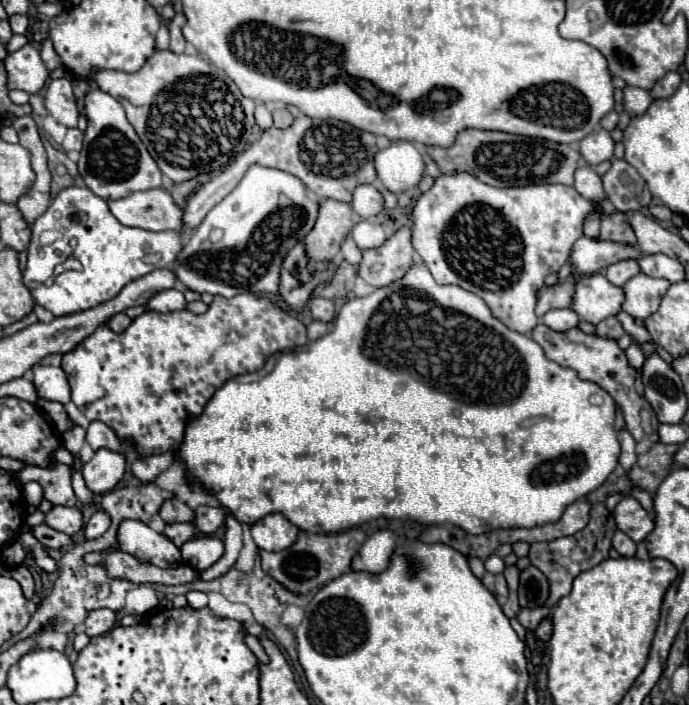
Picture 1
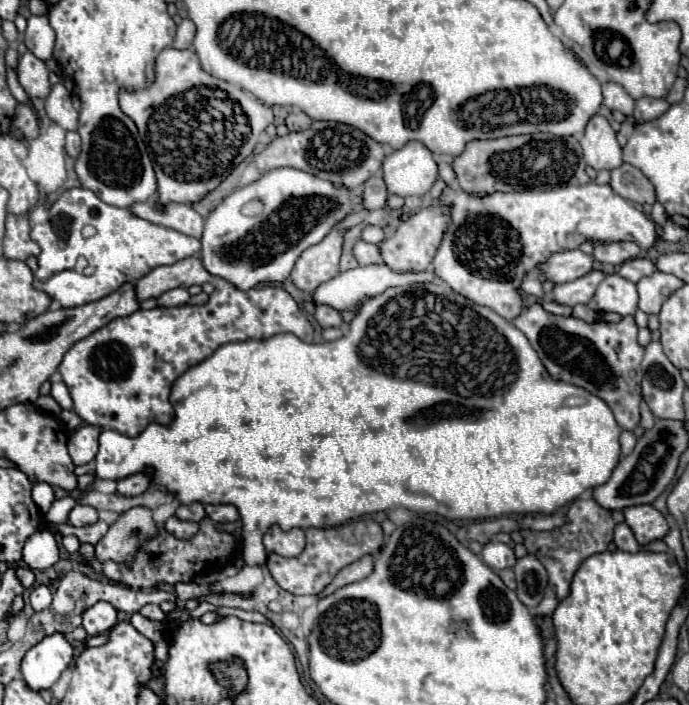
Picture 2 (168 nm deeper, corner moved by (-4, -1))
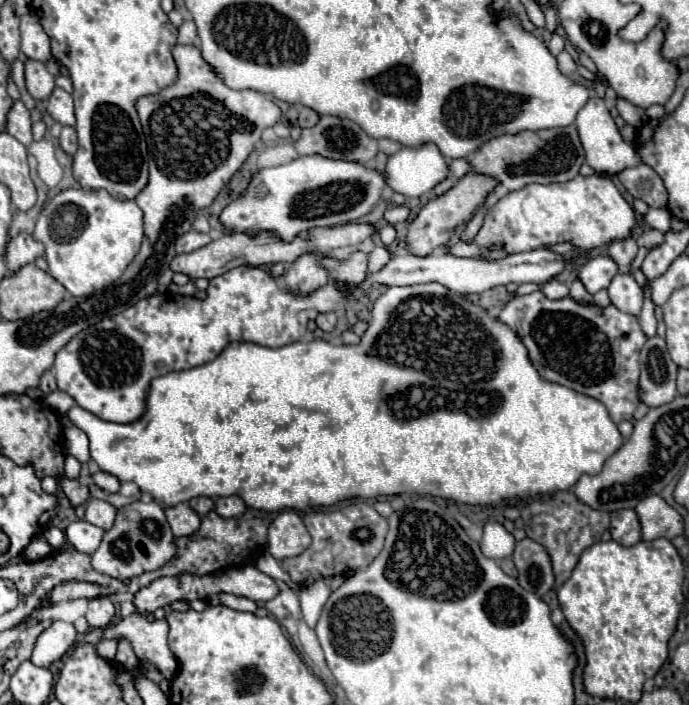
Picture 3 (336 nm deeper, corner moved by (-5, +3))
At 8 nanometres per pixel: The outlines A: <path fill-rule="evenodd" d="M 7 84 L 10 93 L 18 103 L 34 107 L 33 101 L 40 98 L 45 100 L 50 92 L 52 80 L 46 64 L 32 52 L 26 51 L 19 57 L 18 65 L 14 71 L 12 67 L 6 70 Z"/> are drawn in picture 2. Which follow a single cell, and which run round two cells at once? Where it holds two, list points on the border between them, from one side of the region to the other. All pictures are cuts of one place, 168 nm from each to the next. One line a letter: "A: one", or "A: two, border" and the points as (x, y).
A: two, border (15, 70), (19, 85), (32, 101)

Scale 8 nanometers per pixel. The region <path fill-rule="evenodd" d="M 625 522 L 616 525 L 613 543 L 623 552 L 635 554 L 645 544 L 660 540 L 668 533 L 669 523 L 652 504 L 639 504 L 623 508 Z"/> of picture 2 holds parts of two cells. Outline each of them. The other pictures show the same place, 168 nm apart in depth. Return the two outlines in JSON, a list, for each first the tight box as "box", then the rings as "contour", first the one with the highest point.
[{"box":[623,504,668,548],"contour":[[[652,504],[623,508],[623,515],[625,524],[632,530],[641,548],[653,540],[664,538],[668,533],[668,518],[656,510]]]},{"box":[613,522,641,554],"contour":[[[621,522],[621,524],[616,525],[616,528],[613,533],[613,543],[618,548],[617,550],[622,550],[623,552],[630,552],[635,554],[638,552],[641,547],[636,541],[636,537],[630,530],[630,527],[625,524],[625,522]]]}]

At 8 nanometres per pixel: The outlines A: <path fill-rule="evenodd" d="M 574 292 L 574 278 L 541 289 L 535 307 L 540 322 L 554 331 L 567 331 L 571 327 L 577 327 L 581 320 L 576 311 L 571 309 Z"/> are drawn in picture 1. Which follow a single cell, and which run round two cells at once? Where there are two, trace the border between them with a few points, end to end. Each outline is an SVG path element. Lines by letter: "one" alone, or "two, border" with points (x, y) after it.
A: two, border (570, 308), (550, 309), (540, 319)

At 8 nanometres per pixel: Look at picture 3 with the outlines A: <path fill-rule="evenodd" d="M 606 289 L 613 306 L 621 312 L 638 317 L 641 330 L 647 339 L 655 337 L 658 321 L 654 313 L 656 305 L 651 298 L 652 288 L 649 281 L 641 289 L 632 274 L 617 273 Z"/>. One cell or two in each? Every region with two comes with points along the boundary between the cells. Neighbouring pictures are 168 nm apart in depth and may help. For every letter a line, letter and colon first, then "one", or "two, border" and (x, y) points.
A: two, border (642, 289), (643, 303), (638, 316)

